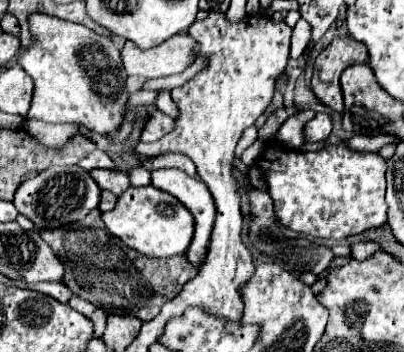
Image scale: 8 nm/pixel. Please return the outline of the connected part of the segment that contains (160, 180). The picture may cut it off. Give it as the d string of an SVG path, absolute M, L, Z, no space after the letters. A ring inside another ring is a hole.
M157 169L151 171L151 185L177 197L195 217L195 235L193 245L187 251L187 257L193 265L201 265L205 259L209 235L215 221L215 203L201 179L189 177L183 169Z

